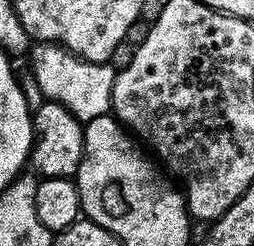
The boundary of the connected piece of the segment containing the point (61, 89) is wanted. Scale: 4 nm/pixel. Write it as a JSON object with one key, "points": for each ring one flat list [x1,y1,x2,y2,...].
{"points":[[51,43,33,44,26,54,26,60,32,64,32,77,40,88,41,98,57,101,62,107,69,109,81,123,109,116,112,107,112,92,118,72,115,64,99,65,74,55,60,45]]}

